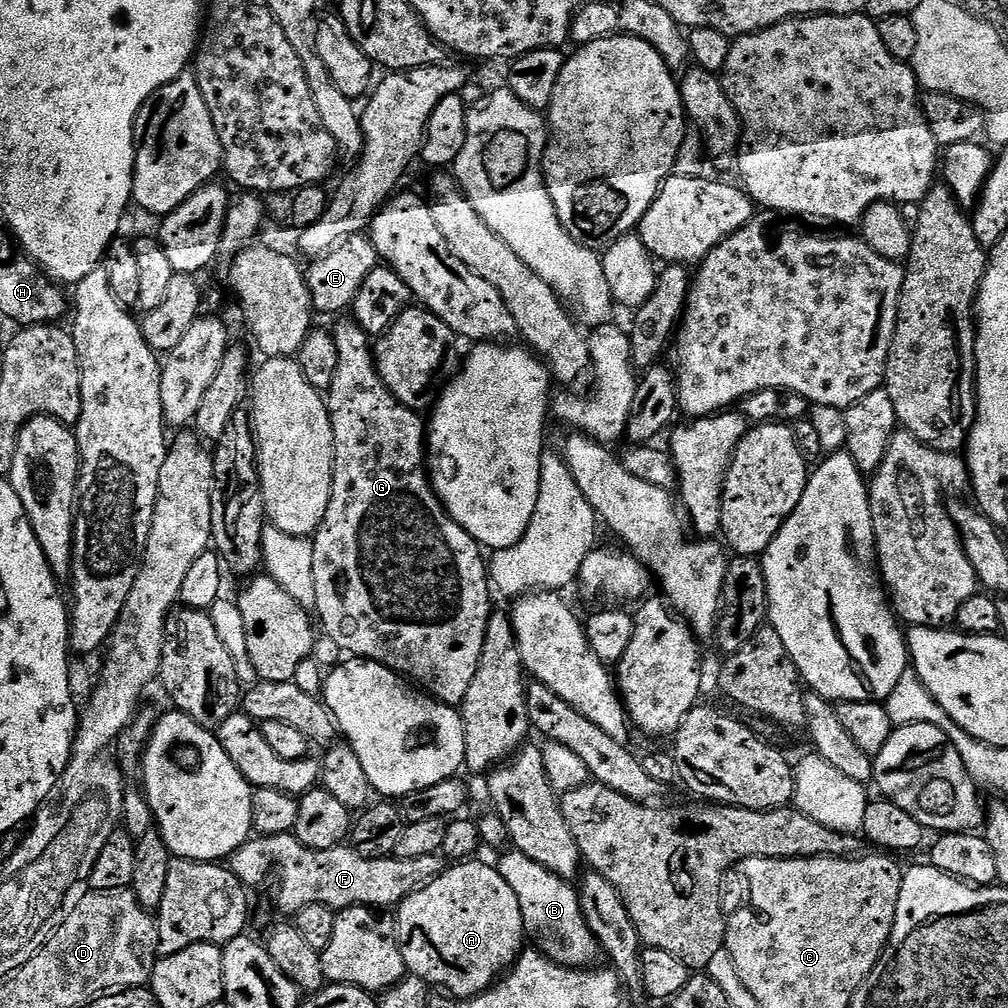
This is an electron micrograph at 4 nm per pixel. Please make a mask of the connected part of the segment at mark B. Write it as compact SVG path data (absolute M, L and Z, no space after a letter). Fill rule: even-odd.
M515 848L508 851L502 854L505 855L497 861L496 867L509 882L510 888L518 894L525 927L540 934L545 955L568 967L593 965L597 956L600 956L602 947L584 918L579 891L569 881L562 879L526 853Z

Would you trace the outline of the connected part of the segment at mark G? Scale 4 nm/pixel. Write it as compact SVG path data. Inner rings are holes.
M345 318L337 328L334 328L334 335L338 346L338 370L334 370L334 382L326 393L330 426L334 430L334 462L330 506L326 506L326 518L322 518L322 526L315 532L312 540L316 599L314 612L323 635L338 642L341 653L352 658L377 660L379 664L384 664L392 671L403 674L409 681L427 690L443 704L456 706L466 698L466 690L470 690L470 682L474 682L474 674L478 674L478 662L482 658L482 642L486 642L486 626L494 611L493 593L490 591L490 568L486 563L486 556L483 556L485 553L481 545L477 544L475 538L466 530L462 530L462 526L458 526L454 518L450 518L444 504L436 497L426 467L425 421L423 419L420 421L421 413L417 409L407 408L402 402L398 402L398 398L394 398L394 394L390 394L390 390L382 382L376 369L368 333L359 328L355 320Z

